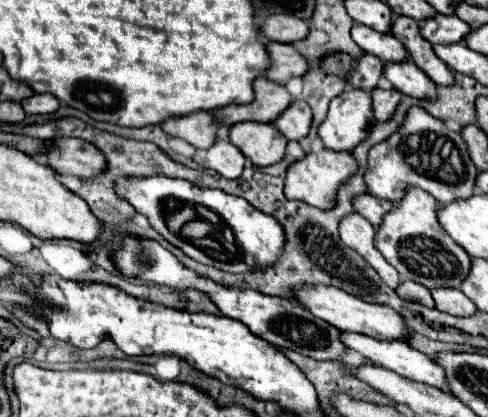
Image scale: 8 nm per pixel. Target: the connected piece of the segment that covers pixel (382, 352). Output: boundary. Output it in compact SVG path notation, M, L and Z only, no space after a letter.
M343 332L341 334L341 340L347 348L351 350L357 350L359 354L363 354L365 358L369 358L373 364L377 366L383 366L383 368L389 368L393 372L397 372L399 376L405 376L407 380L415 380L415 382L423 382L423 384L429 384L429 386L435 386L443 392L451 392L449 390L449 384L445 382L445 370L435 362L431 360L429 356L425 356L423 352L411 348L405 340L375 340L375 338L369 338L365 334L353 334L353 332Z

